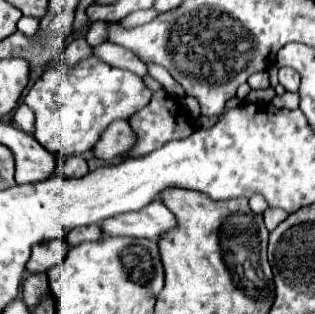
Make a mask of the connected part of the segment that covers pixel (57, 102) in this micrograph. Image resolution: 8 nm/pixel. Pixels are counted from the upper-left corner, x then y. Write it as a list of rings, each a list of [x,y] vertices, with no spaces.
[[[91,55],[73,67],[51,63],[29,89],[25,103],[37,117],[33,137],[51,153],[63,153],[69,157],[91,151],[111,121],[129,119],[151,101],[151,95],[153,91],[141,77],[111,67]]]

